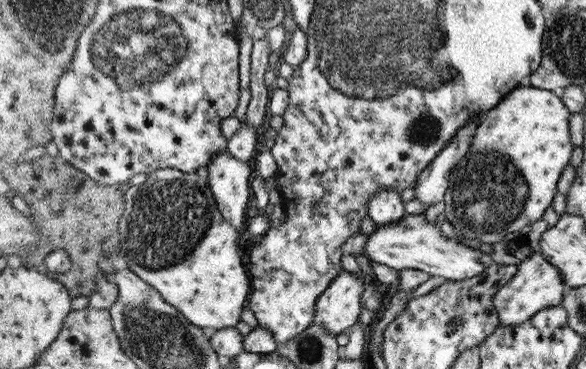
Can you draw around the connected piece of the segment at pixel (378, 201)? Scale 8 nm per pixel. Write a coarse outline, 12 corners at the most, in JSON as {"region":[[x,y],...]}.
{"region":[[380,189],[370,197],[368,216],[376,225],[406,215],[399,191]]}

